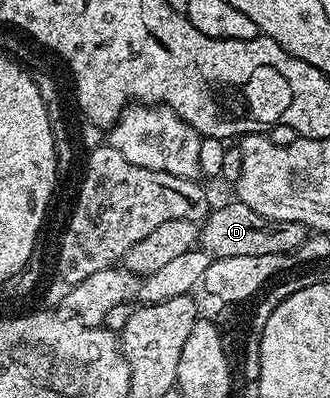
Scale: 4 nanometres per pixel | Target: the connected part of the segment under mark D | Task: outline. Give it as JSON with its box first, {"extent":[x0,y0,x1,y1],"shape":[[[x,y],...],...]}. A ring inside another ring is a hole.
{"extent":[199,199,310,258],"shape":[[[232,199],[221,209],[213,208],[200,225],[199,248],[215,258],[230,256],[295,254],[308,240],[310,233],[302,223],[271,221],[244,206],[240,200]]]}

